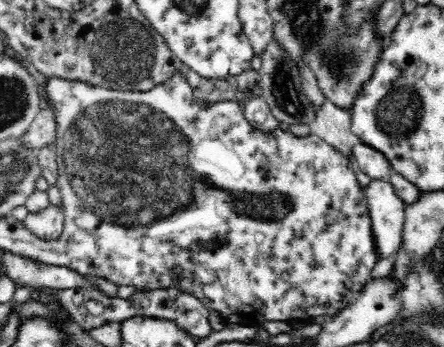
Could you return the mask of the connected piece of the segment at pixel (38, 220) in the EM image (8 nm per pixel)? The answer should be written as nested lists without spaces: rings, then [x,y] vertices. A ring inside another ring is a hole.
[[[50,204],[37,212],[28,212],[23,225],[44,240],[59,238],[64,229],[65,217],[61,206]]]

